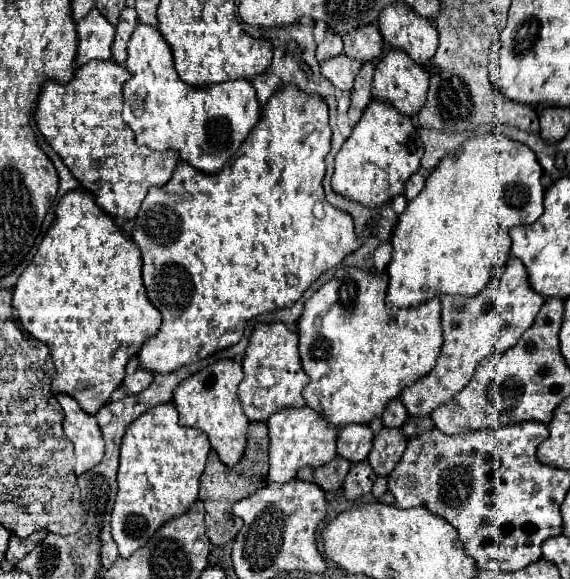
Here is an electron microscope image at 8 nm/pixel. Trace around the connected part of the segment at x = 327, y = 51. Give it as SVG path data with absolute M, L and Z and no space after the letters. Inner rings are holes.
M328 32L326 40L322 44L318 44L318 48L316 48L316 60L322 62L322 60L328 60L328 58L334 58L340 54L342 54L342 38Z

